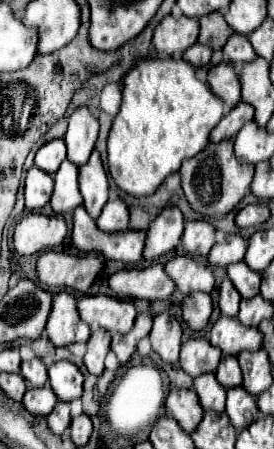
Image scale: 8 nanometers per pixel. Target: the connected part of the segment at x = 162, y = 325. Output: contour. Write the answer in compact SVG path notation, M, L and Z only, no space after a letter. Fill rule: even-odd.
M160 313L154 317L154 327L150 331L152 349L168 363L178 363L178 353L182 345L182 325L174 315Z

